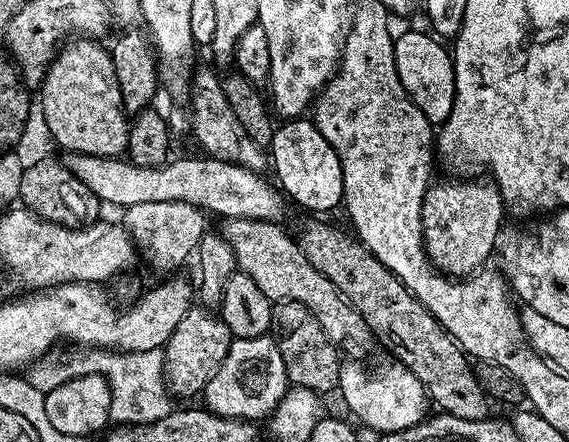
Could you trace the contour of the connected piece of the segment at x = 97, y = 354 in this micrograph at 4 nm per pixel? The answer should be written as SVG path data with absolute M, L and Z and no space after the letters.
M57 346L34 361L25 377L36 390L49 393L73 378L93 373L105 376L111 387L109 418L112 423L148 424L163 418L172 410L173 398L166 386L162 348L121 351L86 346Z

